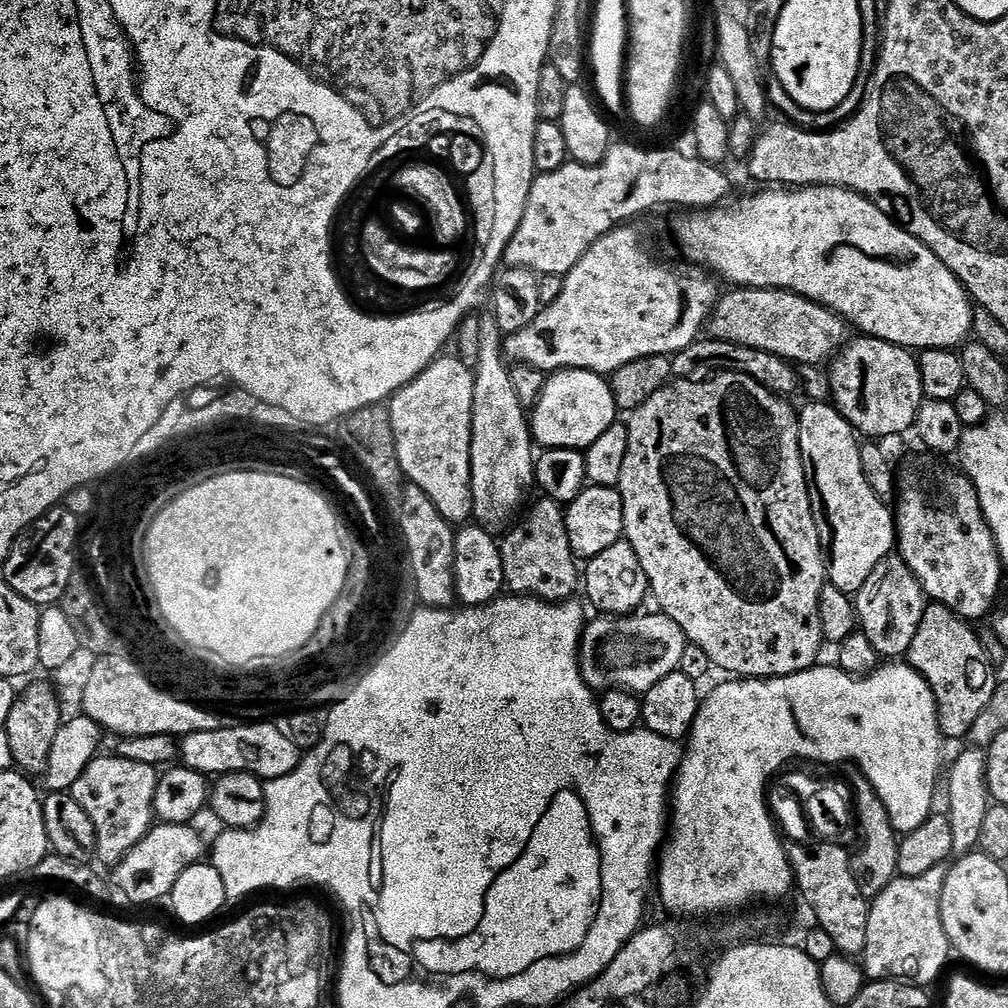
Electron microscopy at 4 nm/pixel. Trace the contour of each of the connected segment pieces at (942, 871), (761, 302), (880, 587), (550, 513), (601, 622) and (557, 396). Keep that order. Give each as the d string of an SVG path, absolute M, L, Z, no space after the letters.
M944 864L926 874L900 876L871 901L866 926L866 946L862 957L864 975L869 981L902 980L929 986L948 964L950 945L942 926L942 886L948 868Z
M733 287L728 291L716 301L708 318L706 332L711 339L766 350L797 366L823 365L831 361L846 343L844 319L818 302L777 288Z
M899 554L882 558L882 562L874 566L870 578L854 593L854 603L859 631L870 638L870 646L874 646L878 655L881 658L907 657L910 642L914 642L914 634L918 634L922 622L926 597L918 578L914 578L910 566L906 566Z
M540 498L525 514L521 524L513 523L503 533L499 545L504 586L509 593L535 596L538 600L549 602L563 602L577 595L582 584L582 572L578 567L578 557L570 550L570 536L566 534L564 514L565 509L558 501Z
M600 614L595 618L597 620L589 619L587 623L584 625L584 635L580 638L580 673L582 674L582 678L587 682L589 688L592 689L593 692L597 694L603 694L609 691L610 686L616 690L623 690L626 692L631 692L633 694L643 694L645 692L649 692L655 684L658 682L662 682L662 678L666 678L669 674L674 671L677 671L681 667L680 659L684 656L684 648L686 649L686 641L684 638L684 632L678 626L678 622L674 622L669 616L665 616L663 614L655 614L656 616L640 616L641 614L629 614L627 616L619 617L615 621L616 624L612 629L608 632L608 624L610 624L609 617Z
M564 368L553 372L544 381L544 389L536 407L530 412L533 441L541 449L578 448L587 450L601 434L617 423L618 409L612 385L599 372Z

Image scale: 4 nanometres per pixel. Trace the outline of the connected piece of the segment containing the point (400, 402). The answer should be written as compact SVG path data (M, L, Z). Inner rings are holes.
M449 354L433 360L418 378L399 388L387 405L394 426L394 442L398 450L400 471L408 484L416 484L433 500L442 518L452 526L464 526L473 519L471 500L471 411L474 407L475 378L473 369Z

